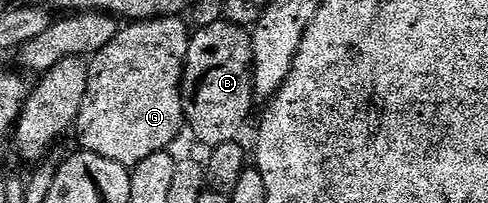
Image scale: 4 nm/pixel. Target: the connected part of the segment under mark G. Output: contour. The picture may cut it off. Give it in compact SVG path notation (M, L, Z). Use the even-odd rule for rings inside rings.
M161 16L159 20L140 20L129 23L127 26L121 27L117 31L114 39L106 45L95 56L91 57L89 67L89 85L86 86L85 100L82 102L82 110L78 114L74 125L74 136L80 139L79 147L86 152L94 154L102 154L102 158L110 158L114 162L123 164L125 168L131 170L135 168L138 162L142 162L146 158L150 158L150 154L155 152L163 152L171 149L172 143L176 140L180 128L185 127L184 119L184 103L182 102L182 94L180 93L180 83L184 80L184 63L186 62L186 54L188 53L188 42L190 39L190 28L187 23L183 24L180 16Z

